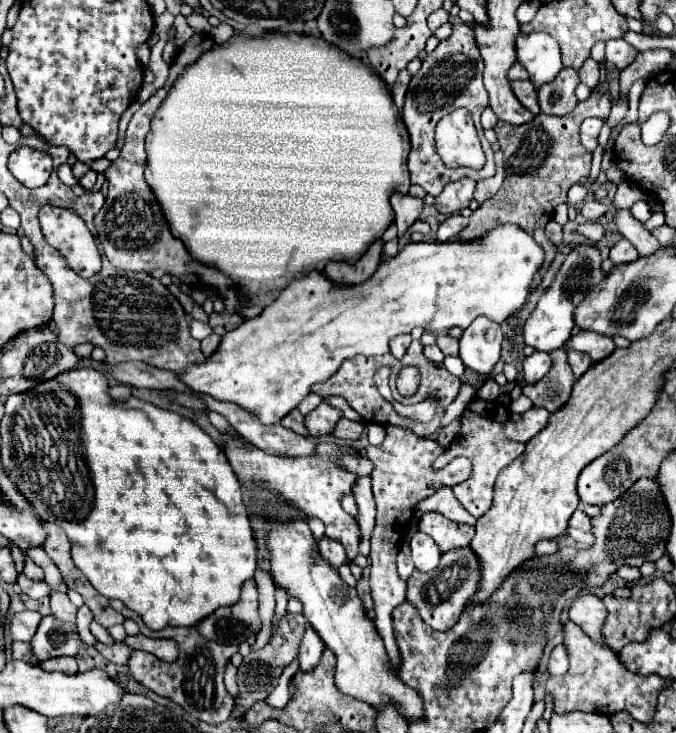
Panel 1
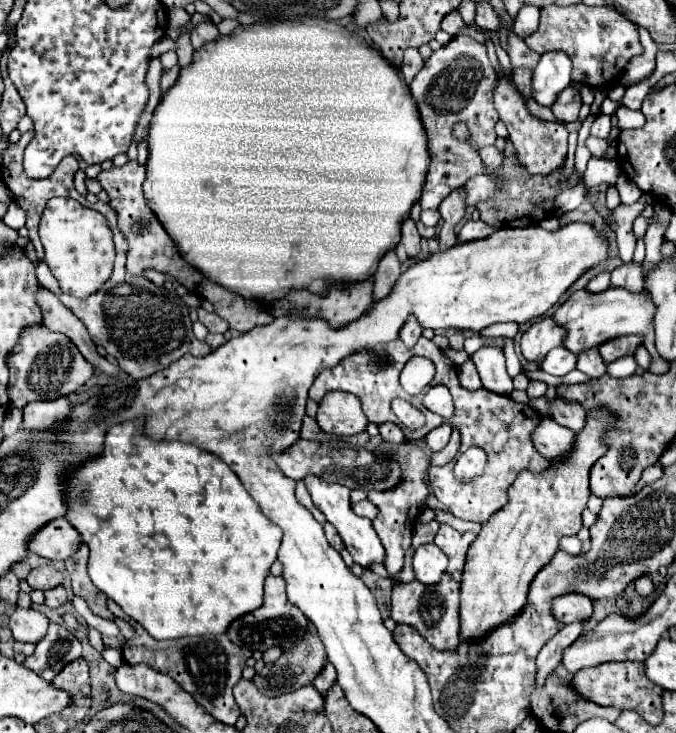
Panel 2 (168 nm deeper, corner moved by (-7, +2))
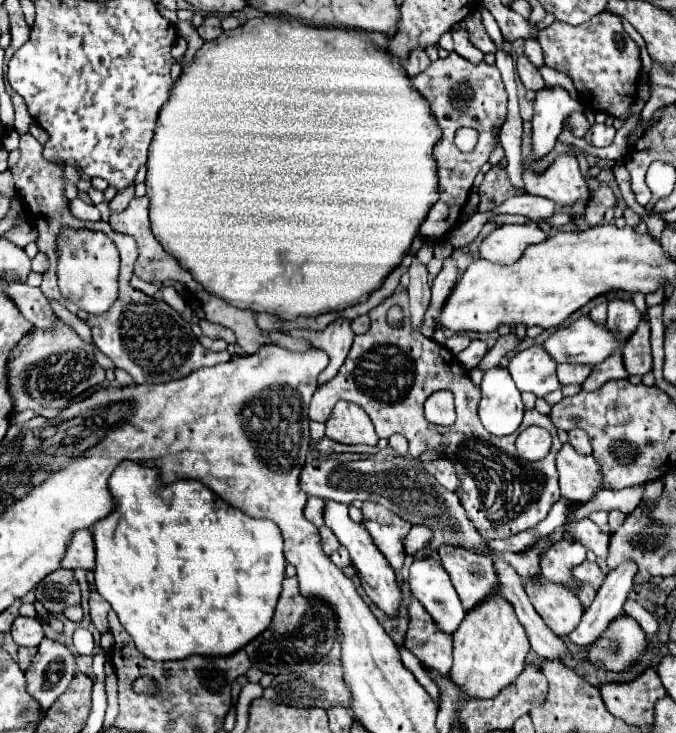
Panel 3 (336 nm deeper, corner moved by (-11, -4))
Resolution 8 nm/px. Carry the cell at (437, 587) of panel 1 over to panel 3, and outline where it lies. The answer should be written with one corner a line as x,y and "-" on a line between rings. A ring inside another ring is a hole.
413,596
407,612
409,628
405,634
405,646
421,660
425,668
431,668
439,674
447,674
451,670
453,634
439,630
431,614
427,614
421,602

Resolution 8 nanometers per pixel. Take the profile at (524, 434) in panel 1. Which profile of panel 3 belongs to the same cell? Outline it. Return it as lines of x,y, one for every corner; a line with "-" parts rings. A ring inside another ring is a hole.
567,442
557,452
561,496
569,502
587,502
601,488
599,464
591,454
583,456

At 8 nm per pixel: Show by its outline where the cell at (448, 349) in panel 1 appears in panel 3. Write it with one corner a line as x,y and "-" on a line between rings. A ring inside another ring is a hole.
453,334
451,338
447,338
447,342
445,342
445,346
453,352
453,354
459,354
461,350
465,350
467,346
469,346
469,338
465,336
465,334

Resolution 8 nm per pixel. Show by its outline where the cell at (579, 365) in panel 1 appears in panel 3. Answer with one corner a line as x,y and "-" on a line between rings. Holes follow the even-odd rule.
617,350
615,354
611,354
611,358
607,358
607,362
601,362
599,366
593,366
589,378
581,384
583,390
591,392
591,390
597,390
601,388
607,380
617,380
617,378
627,378
627,370
623,366
623,358
621,358
621,352

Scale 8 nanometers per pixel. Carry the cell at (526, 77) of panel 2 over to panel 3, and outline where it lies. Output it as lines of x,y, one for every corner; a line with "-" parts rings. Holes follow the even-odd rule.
519,56
519,58
517,58
515,68
517,68
517,74
519,74
519,78
521,78
521,82
523,82
523,86
525,86
527,90
537,92
537,90
541,90
541,88
545,86
539,70
537,70
525,56

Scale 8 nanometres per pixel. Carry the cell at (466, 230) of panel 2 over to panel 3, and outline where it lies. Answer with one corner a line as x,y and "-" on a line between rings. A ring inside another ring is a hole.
535,222
503,224
483,238
479,244
479,254
495,264
511,264
523,254
527,244
537,244
543,238
547,236

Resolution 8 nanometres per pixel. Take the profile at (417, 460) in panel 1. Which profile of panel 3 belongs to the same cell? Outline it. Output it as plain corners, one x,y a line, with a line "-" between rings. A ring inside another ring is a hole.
363,502
361,510
365,516
363,524
369,530
375,546
383,552
393,570
399,574
407,558
403,542
411,530
411,524
375,502

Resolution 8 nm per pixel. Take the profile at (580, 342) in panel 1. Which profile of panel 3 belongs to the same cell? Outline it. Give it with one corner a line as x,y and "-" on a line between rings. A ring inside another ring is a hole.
645,312
641,316
639,328
635,330
635,334
627,340
625,348
623,348
623,364
625,370
629,374
647,374
651,372
653,366
653,358
651,358
651,346
649,346
649,312

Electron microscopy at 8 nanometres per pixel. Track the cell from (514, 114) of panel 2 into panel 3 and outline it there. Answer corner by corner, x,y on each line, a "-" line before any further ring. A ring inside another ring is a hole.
559,154
555,162
543,172
523,168
523,182
525,192
545,196
557,202
557,206
575,204
575,216
583,214
585,210
583,204
589,200
587,184
579,172
573,154

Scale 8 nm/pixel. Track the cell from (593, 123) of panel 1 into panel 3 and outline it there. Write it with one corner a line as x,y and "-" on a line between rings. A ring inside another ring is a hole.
593,124
591,130
593,130
593,146
609,146
613,142
613,136
615,136
613,126

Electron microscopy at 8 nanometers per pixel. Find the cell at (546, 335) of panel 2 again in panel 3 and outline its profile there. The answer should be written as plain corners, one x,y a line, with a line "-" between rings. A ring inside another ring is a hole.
541,344
521,350
511,358
509,372
521,392
533,392
537,398
547,396
553,390
561,390
564,397
581,391
581,386
562,385
555,374
555,360

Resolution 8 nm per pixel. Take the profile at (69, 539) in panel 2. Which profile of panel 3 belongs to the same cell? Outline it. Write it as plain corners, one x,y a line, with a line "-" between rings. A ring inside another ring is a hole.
77,530
71,536
71,542
67,544
65,558
61,560
61,568
75,570
75,568
95,568
95,546
91,530

